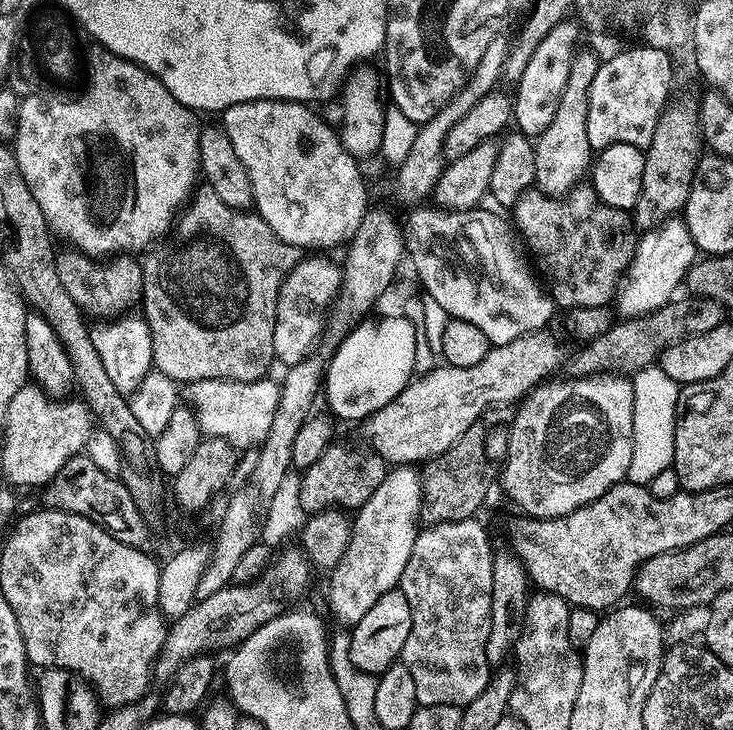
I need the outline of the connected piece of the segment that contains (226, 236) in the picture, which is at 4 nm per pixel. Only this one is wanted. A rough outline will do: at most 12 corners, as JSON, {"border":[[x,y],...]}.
{"border":[[191,193],[142,256],[155,371],[263,380],[301,249]]}

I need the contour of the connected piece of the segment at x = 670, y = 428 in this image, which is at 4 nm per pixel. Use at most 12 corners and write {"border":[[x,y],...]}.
{"border":[[658,366],[631,373],[626,480],[648,486],[674,462],[681,385]]}

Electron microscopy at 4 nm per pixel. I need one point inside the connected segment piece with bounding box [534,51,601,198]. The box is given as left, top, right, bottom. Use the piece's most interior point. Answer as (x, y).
(562, 154)

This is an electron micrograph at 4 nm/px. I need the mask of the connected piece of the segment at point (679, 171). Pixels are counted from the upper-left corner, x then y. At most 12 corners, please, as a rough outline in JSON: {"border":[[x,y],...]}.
{"border":[[665,107],[631,223],[683,209],[702,152],[697,109]]}

